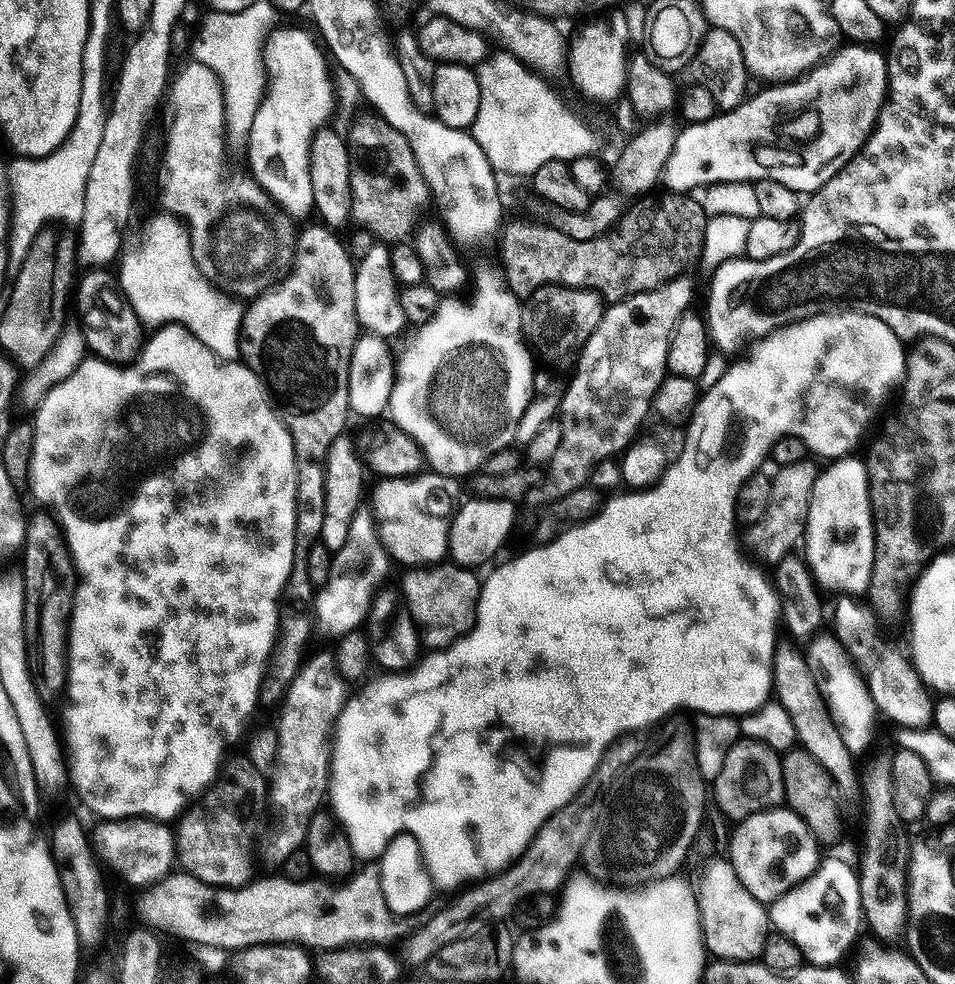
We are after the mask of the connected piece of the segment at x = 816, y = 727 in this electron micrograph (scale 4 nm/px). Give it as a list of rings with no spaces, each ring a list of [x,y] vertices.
[[[781,643],[776,649],[772,663],[772,687],[775,699],[790,714],[792,731],[799,747],[811,754],[817,763],[828,773],[831,783],[837,789],[857,787],[856,768],[852,765],[854,754],[846,750],[846,742],[842,742],[842,734],[838,734],[838,726],[832,721],[830,710],[822,698],[820,688],[815,684],[814,674],[808,666],[807,659],[796,650],[797,645]]]

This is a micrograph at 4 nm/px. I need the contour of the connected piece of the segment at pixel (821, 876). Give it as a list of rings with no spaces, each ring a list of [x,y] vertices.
[[[821,859],[816,873],[794,886],[768,908],[771,927],[792,942],[810,964],[836,966],[861,939],[860,877],[844,860]]]

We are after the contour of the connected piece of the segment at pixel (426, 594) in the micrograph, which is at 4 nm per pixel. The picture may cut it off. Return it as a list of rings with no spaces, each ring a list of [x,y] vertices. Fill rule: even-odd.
[[[441,562],[431,566],[412,566],[404,576],[403,607],[416,624],[420,643],[425,649],[449,648],[474,626],[480,601],[481,577],[471,568]]]

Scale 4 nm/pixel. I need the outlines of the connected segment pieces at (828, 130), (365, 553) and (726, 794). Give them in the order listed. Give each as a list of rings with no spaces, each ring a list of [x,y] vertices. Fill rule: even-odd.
[[[848,42],[837,47],[827,60],[816,65],[811,72],[804,73],[803,76],[791,82],[776,82],[771,86],[764,86],[760,93],[749,95],[741,102],[737,108],[721,111],[712,116],[706,122],[697,124],[685,123],[679,129],[679,136],[674,142],[673,153],[665,164],[662,177],[662,184],[669,193],[695,193],[695,188],[704,188],[707,184],[748,184],[751,185],[757,180],[773,180],[780,182],[782,186],[790,186],[790,190],[801,194],[811,194],[817,192],[834,174],[838,174],[854,156],[860,155],[860,149],[864,147],[865,141],[872,136],[872,131],[876,128],[876,120],[880,116],[880,107],[884,105],[888,94],[888,61],[883,51],[879,52],[876,46],[869,46],[867,43]]]
[[[361,506],[354,514],[354,518],[350,518],[350,534],[346,534],[346,546],[342,546],[332,554],[332,577],[315,593],[314,616],[319,627],[321,624],[326,631],[333,632],[333,637],[336,638],[357,631],[372,608],[372,599],[375,598],[376,591],[383,586],[384,579],[388,576],[388,564],[390,565],[390,557],[380,541],[376,529],[376,517],[371,507]]]
[[[741,738],[734,746],[730,746],[730,754],[726,754],[726,762],[722,762],[722,770],[718,770],[715,780],[710,784],[710,796],[716,804],[732,819],[732,822],[745,820],[750,814],[764,812],[785,803],[784,783],[782,782],[781,753],[773,750],[757,740]]]

